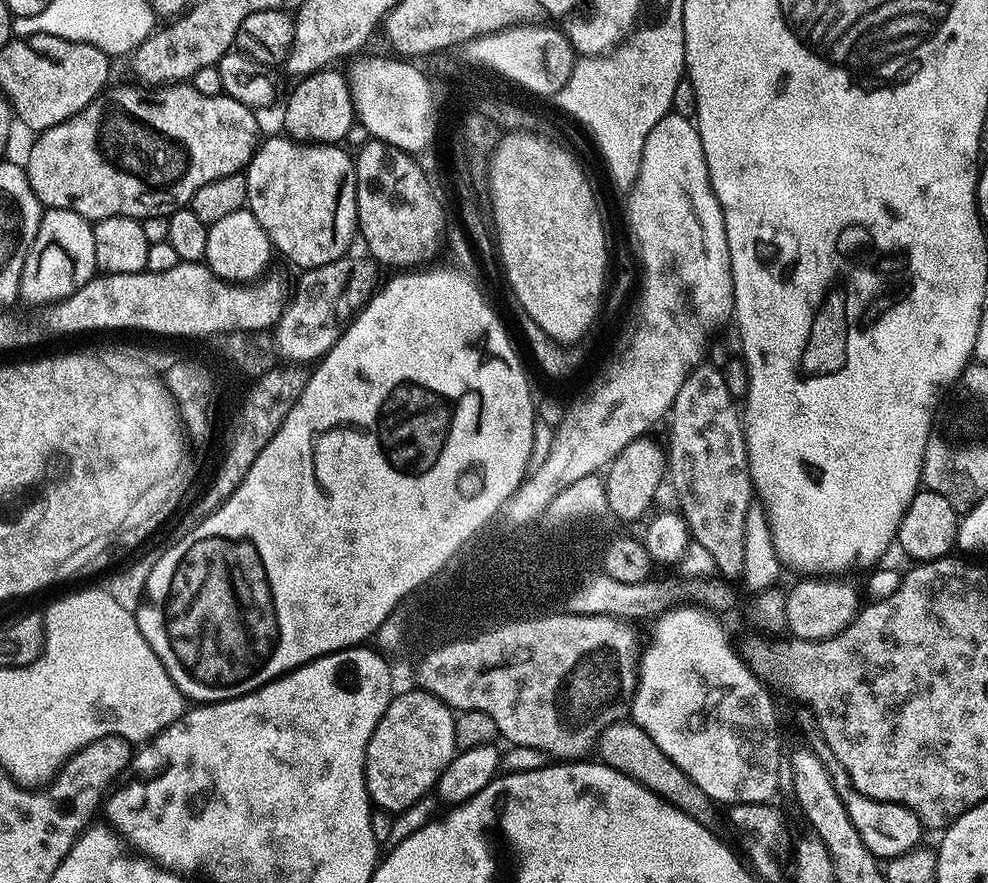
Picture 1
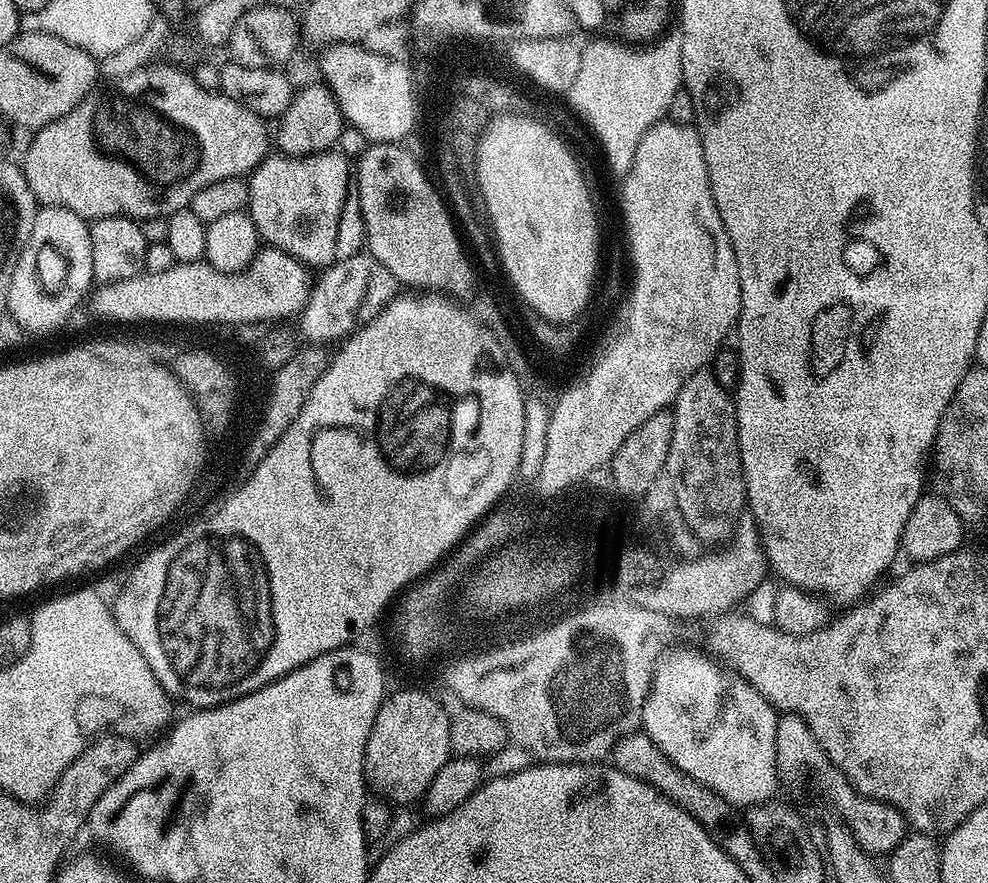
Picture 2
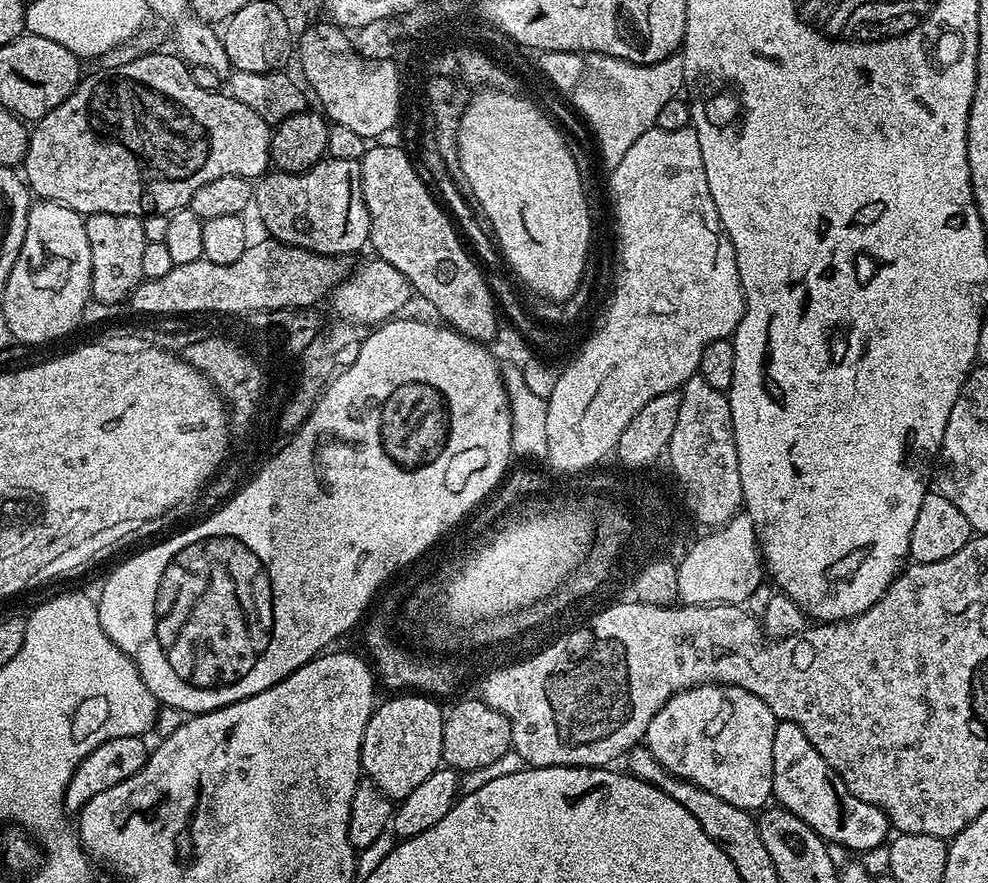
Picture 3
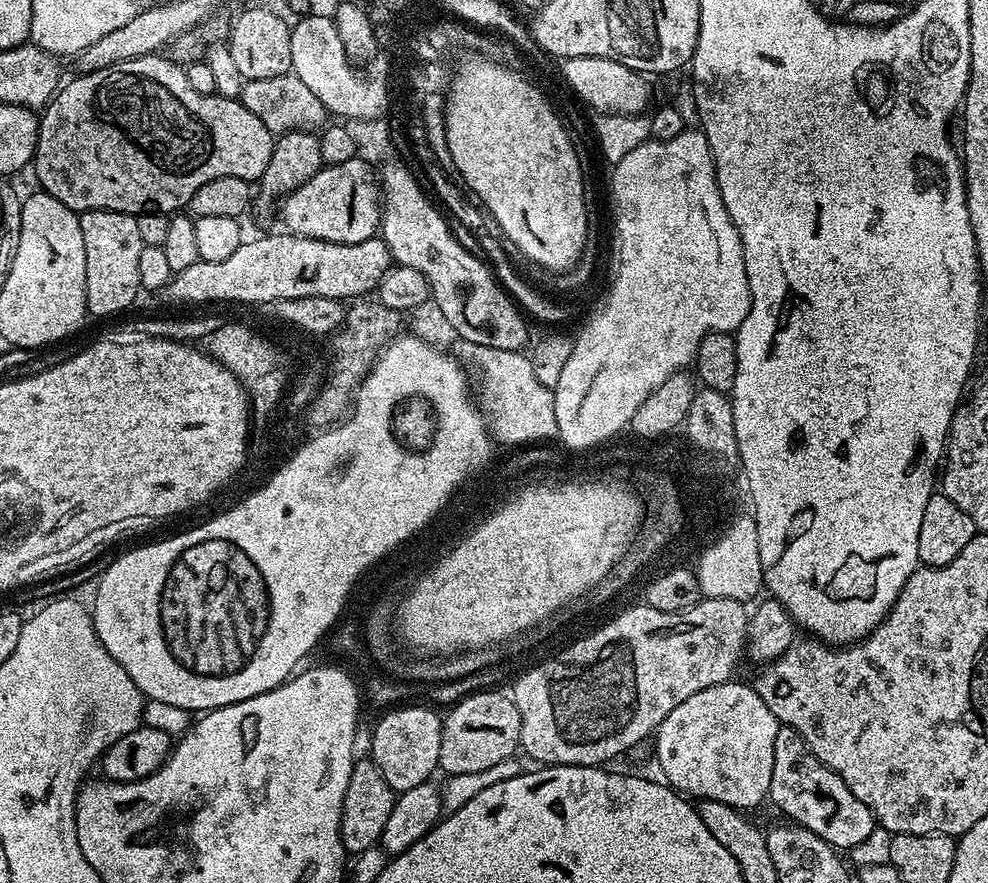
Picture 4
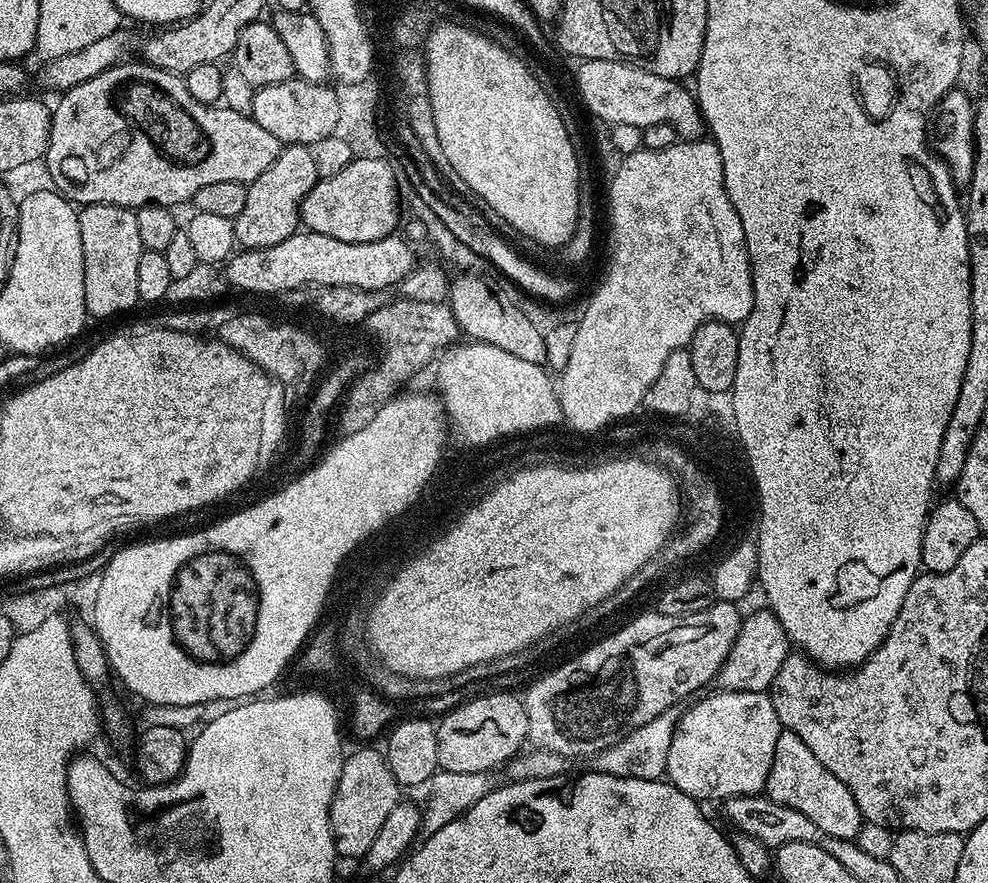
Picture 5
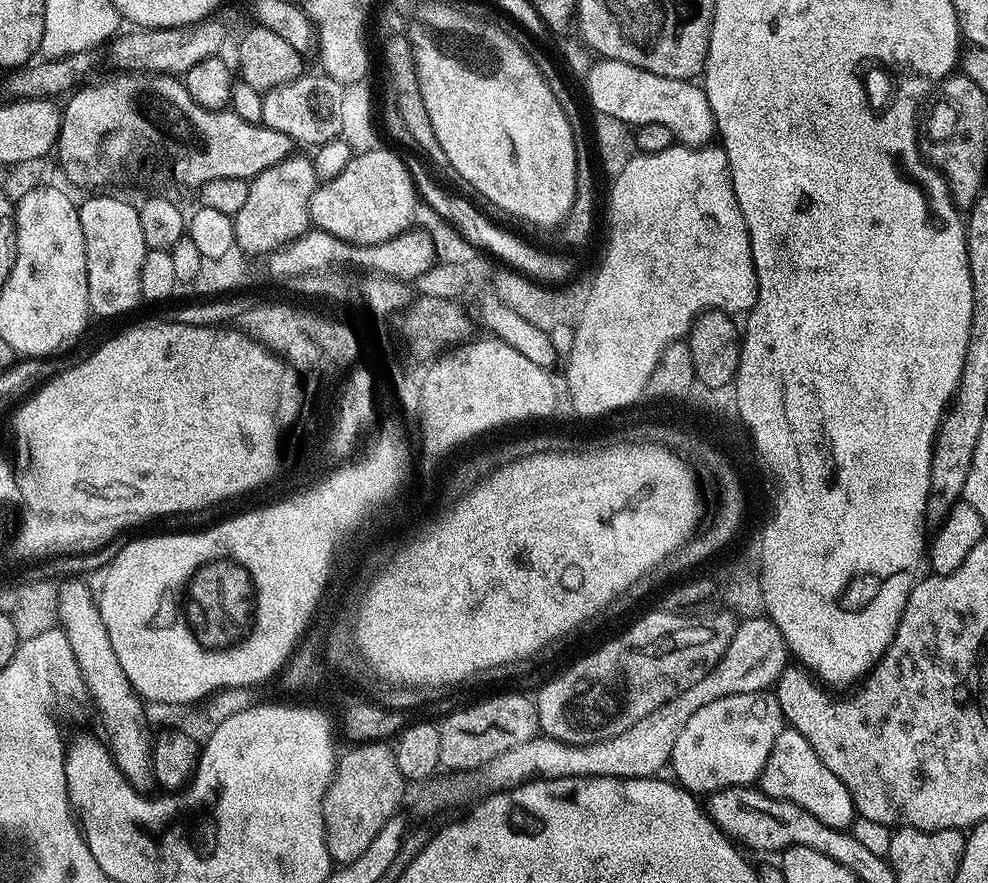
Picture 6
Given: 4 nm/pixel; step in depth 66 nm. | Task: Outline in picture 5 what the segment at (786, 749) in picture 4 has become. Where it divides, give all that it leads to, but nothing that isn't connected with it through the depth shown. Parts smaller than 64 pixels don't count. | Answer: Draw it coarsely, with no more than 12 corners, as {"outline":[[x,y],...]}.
{"outline":[[781,731],[766,795],[839,840],[859,837],[850,790]]}

